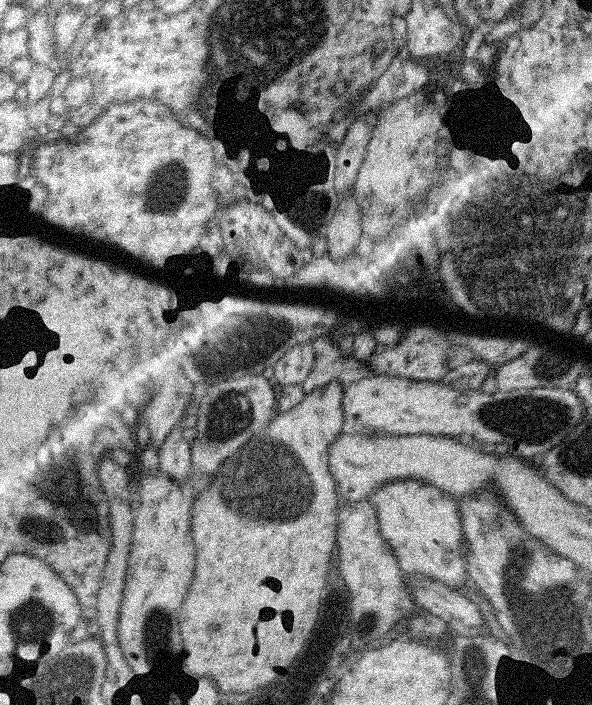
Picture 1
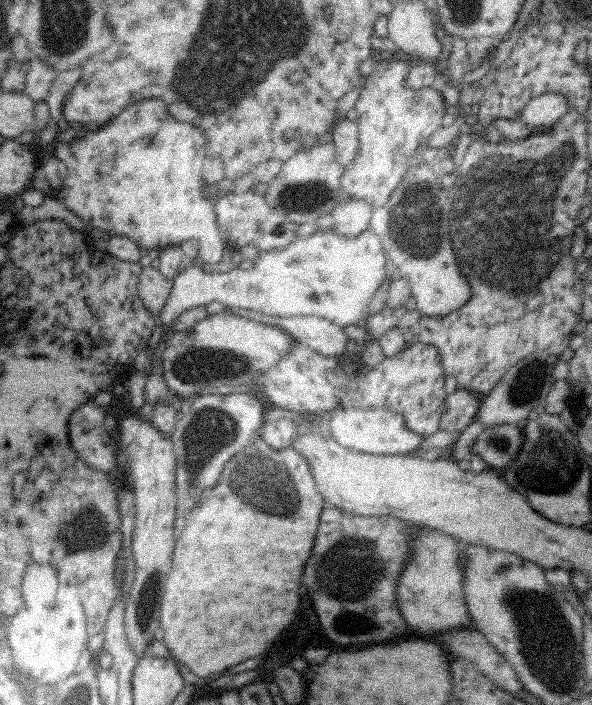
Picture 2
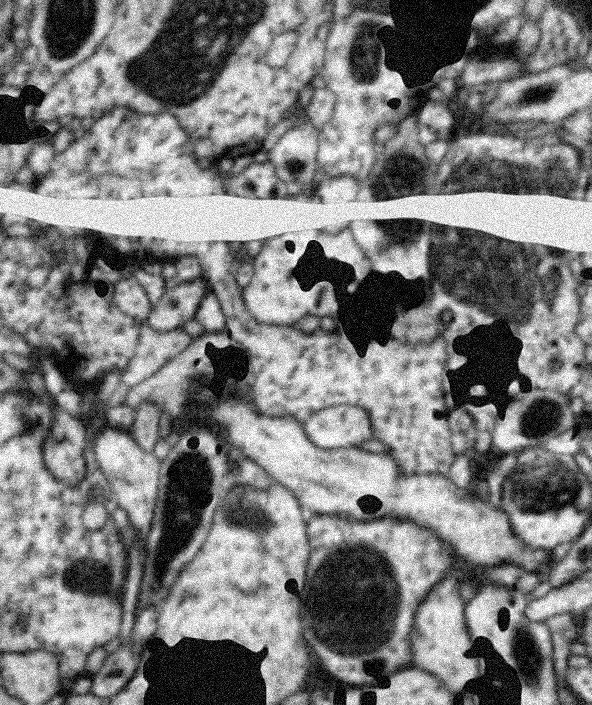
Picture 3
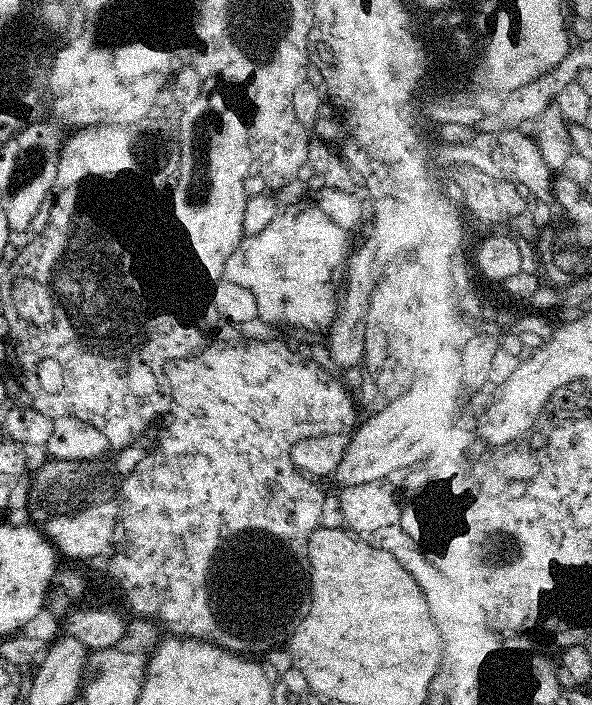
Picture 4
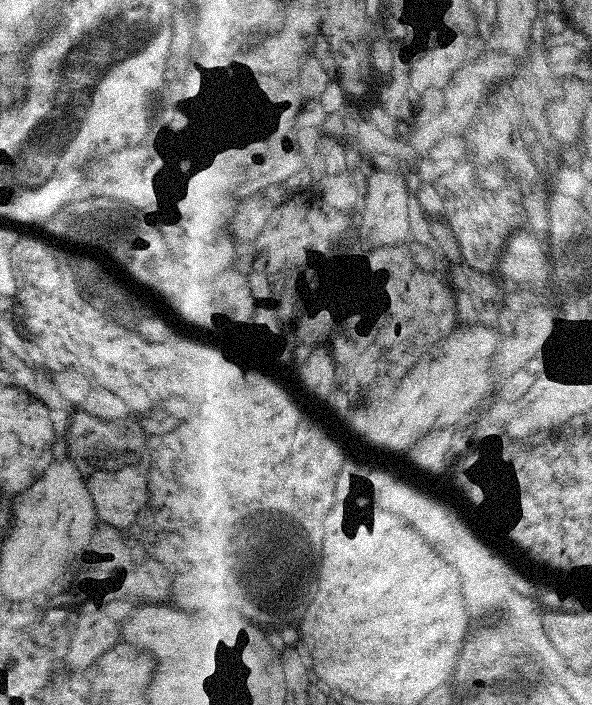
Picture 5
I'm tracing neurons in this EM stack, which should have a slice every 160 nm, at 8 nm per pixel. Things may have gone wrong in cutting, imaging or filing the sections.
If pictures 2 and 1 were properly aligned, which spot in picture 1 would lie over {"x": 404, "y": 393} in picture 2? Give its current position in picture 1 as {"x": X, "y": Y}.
{"x": 394, "y": 365}

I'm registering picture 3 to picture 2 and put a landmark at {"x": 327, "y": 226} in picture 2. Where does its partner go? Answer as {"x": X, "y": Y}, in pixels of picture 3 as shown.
{"x": 323, "y": 198}

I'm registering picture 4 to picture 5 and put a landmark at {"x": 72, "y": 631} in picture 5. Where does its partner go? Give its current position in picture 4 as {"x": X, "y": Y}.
{"x": 64, "y": 652}

